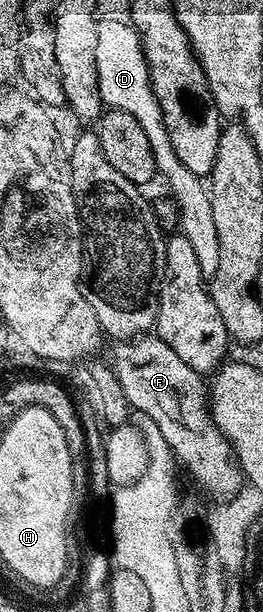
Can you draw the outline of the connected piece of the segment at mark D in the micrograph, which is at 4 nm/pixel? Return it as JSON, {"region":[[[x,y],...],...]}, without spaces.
{"region":[[[102,17],[97,20],[95,63],[99,95],[107,108],[136,117],[140,129],[144,129],[148,145],[152,149],[152,157],[158,166],[157,174],[166,178],[166,183],[174,194],[172,202],[178,209],[177,226],[180,233],[188,237],[203,276],[209,277],[216,273],[216,264],[220,261],[220,241],[216,238],[216,221],[212,221],[210,192],[203,176],[192,173],[192,169],[187,169],[184,161],[176,157],[176,149],[172,149],[172,141],[168,141],[168,131],[162,120],[160,105],[150,84],[150,67],[142,52],[138,32],[125,18],[122,19]]]}

